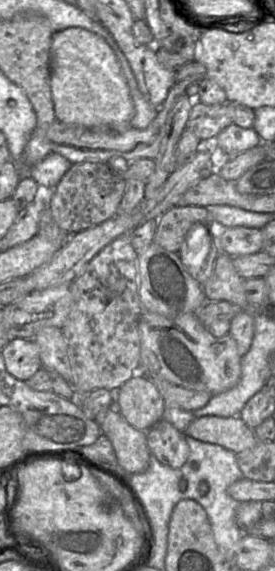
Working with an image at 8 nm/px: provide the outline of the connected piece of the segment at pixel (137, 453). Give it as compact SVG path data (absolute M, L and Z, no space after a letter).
M111 407L102 410L94 419L111 442L119 467L125 474L143 473L148 469L150 452L146 431L131 426Z

